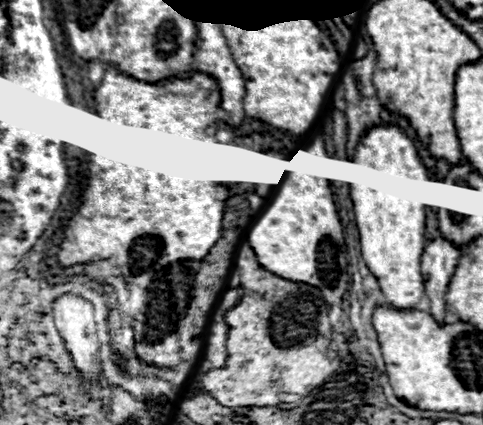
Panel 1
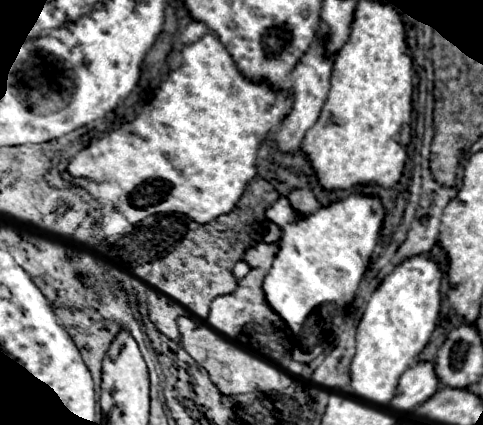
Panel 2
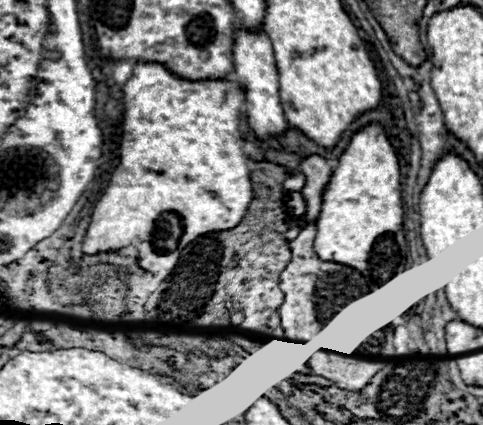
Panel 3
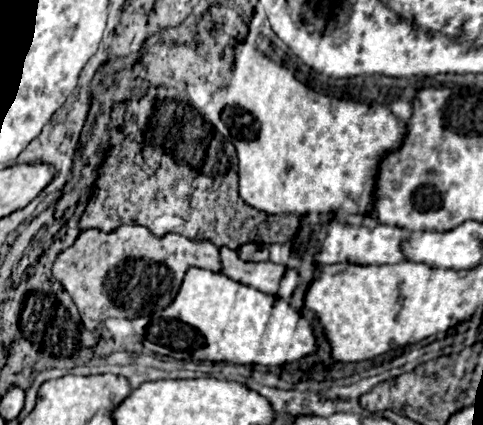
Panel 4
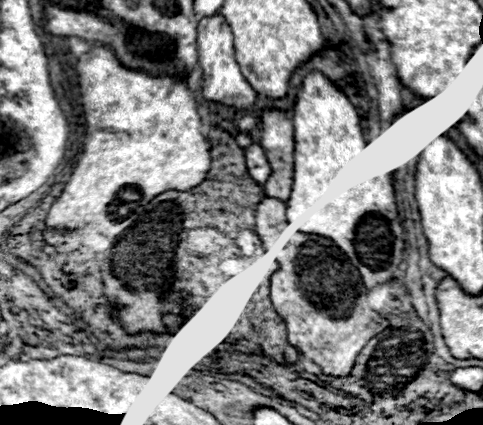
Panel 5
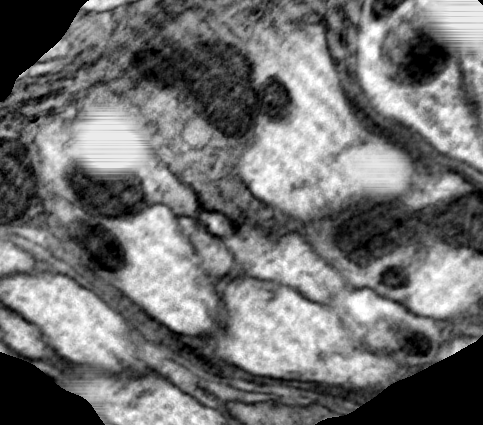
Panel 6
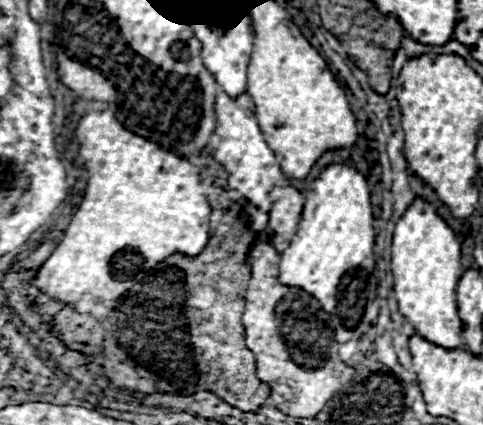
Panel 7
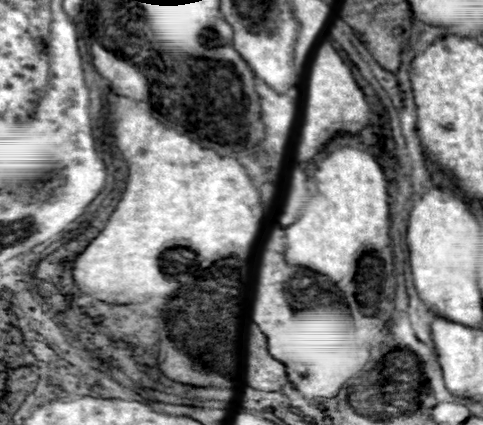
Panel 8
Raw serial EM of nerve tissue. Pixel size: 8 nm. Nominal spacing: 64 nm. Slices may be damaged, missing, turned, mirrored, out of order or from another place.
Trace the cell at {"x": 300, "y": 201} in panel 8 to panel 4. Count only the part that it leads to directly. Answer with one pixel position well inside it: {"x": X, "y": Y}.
{"x": 277, "y": 280}

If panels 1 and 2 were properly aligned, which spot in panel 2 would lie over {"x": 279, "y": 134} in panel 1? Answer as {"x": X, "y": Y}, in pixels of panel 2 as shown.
{"x": 317, "y": 167}

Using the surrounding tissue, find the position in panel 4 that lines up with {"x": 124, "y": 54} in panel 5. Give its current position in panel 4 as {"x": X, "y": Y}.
{"x": 383, "y": 150}

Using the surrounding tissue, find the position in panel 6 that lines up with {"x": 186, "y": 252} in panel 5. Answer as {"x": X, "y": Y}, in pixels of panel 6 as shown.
{"x": 198, "y": 113}

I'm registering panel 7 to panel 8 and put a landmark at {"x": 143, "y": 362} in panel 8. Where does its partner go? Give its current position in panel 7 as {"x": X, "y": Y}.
{"x": 93, "y": 370}

